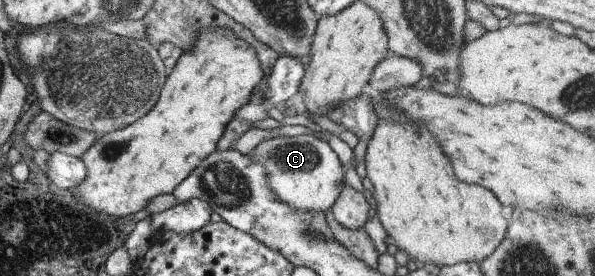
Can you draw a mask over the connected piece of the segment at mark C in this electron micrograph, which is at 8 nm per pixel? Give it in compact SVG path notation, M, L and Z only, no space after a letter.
M313 134L273 137L261 141L246 154L253 163L261 163L267 175L267 187L277 201L297 211L327 211L343 189L345 167L327 141Z

